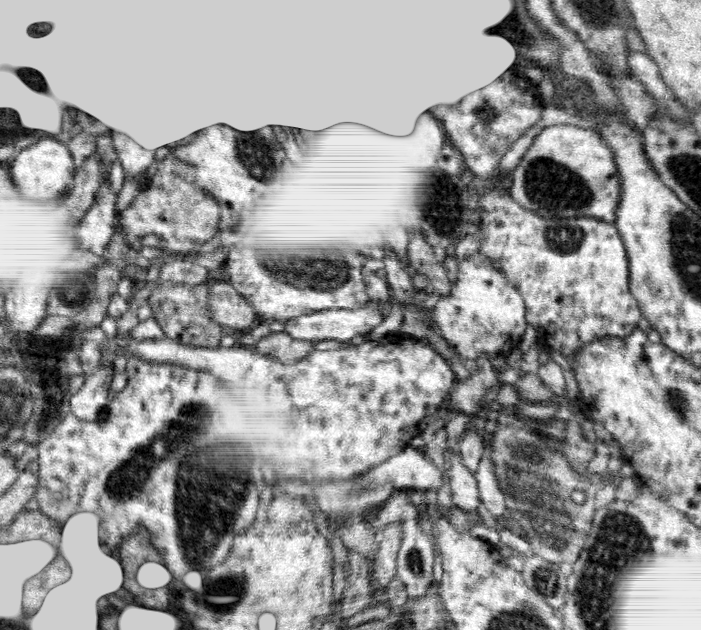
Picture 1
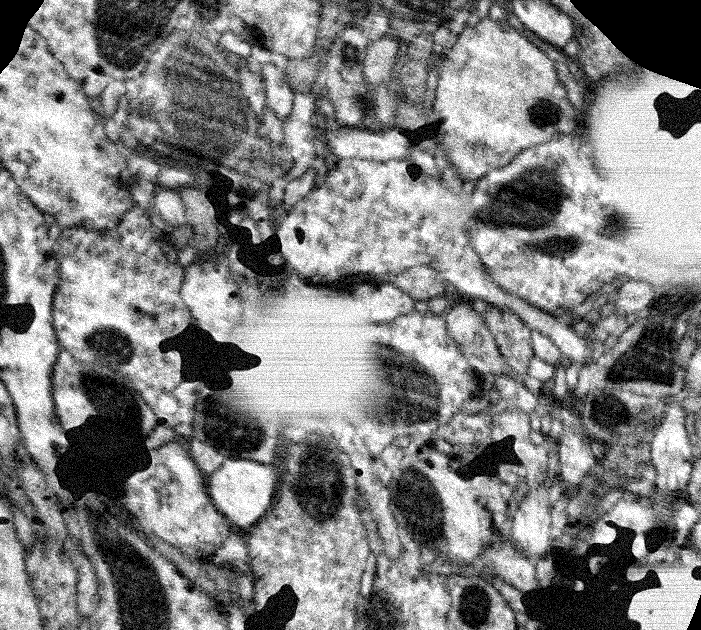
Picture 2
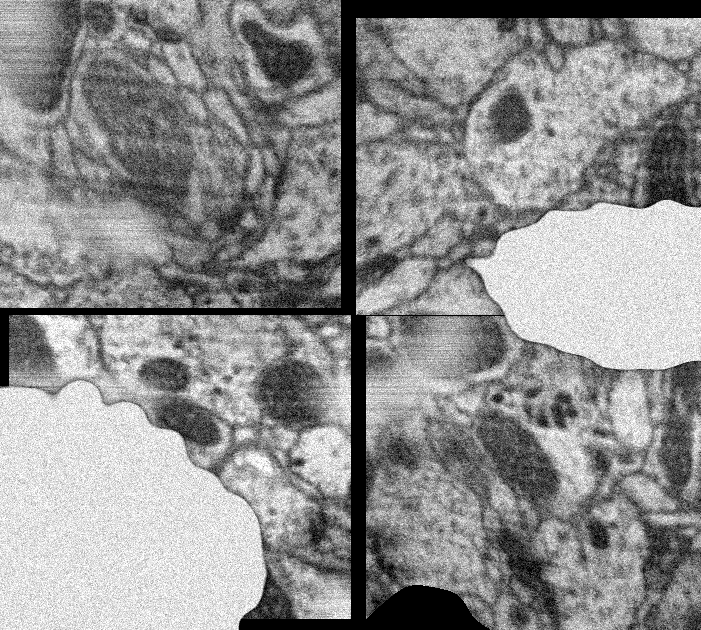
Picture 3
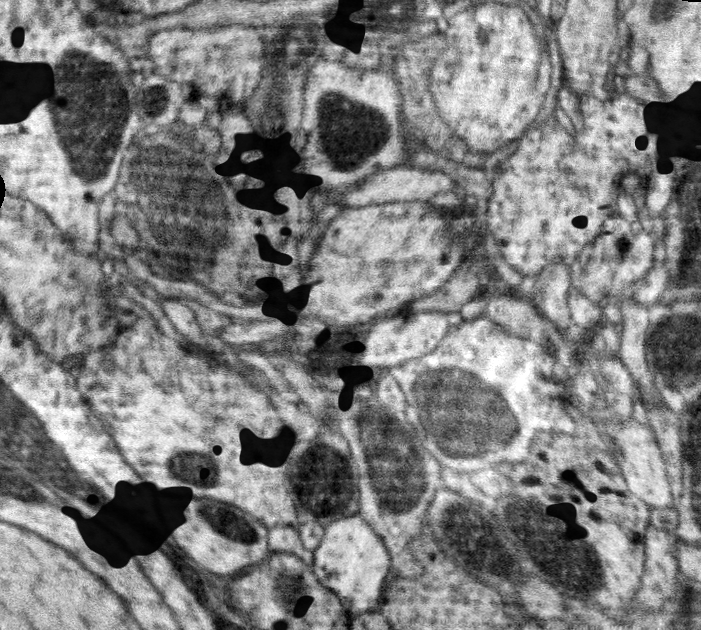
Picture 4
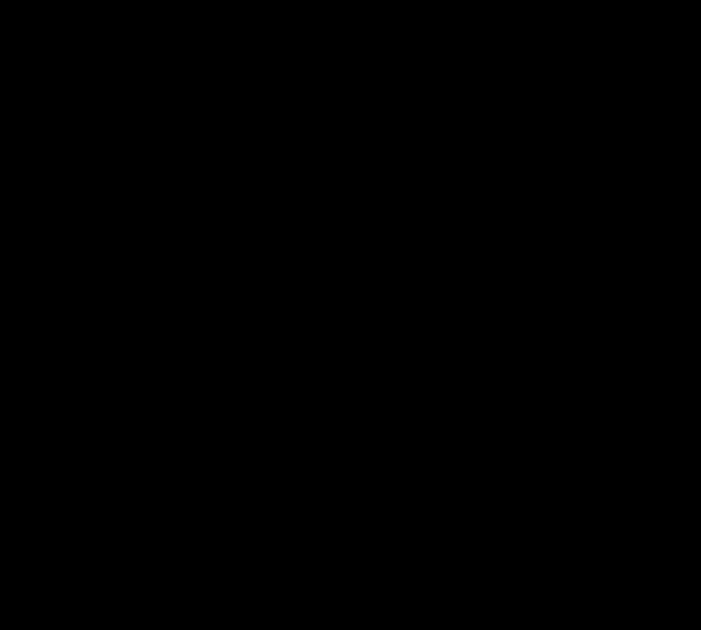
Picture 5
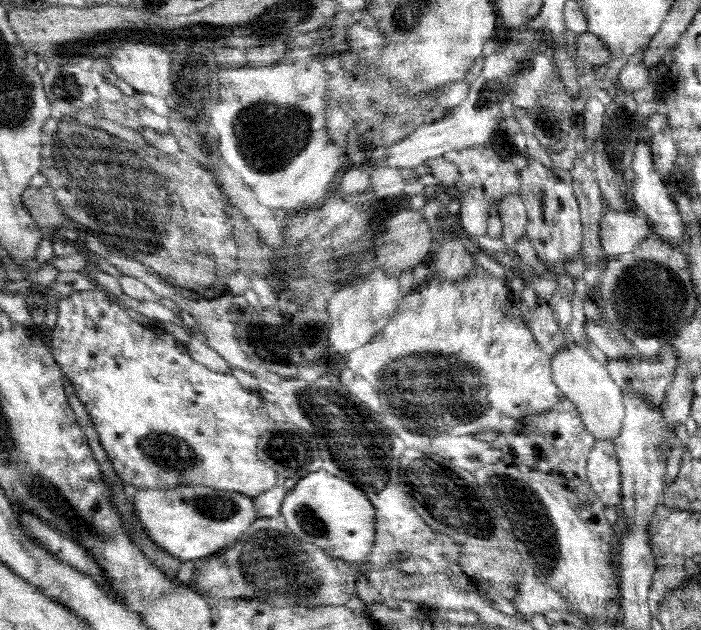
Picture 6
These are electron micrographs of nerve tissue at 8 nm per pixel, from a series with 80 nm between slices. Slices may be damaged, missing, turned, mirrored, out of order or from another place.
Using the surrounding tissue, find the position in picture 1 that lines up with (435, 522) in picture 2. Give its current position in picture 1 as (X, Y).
(232, 135)

